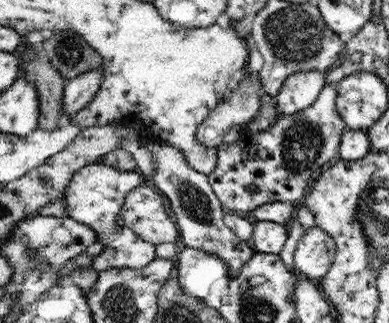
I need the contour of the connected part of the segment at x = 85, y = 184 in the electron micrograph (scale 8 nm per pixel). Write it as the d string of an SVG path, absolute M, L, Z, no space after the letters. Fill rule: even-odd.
M100 163L81 167L74 173L74 177L67 186L63 201L66 202L66 215L70 218L86 224L96 230L96 239L101 241L104 249L98 256L94 256L92 268L104 271L110 268L143 268L156 258L156 246L144 241L131 229L114 223L118 211L122 209L122 203L132 189L139 188L144 179L138 175L138 171L116 171L115 166Z

